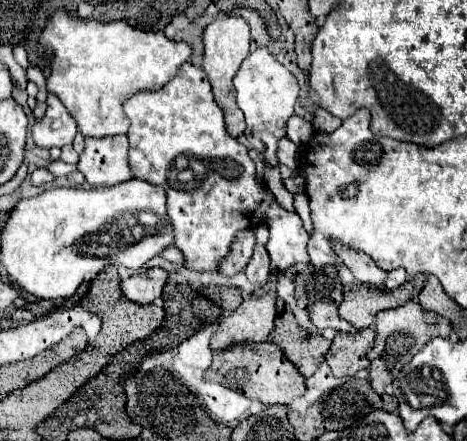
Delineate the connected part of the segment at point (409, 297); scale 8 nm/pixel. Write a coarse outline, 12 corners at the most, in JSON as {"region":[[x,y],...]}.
{"region":[[425,275],[395,291],[357,281],[345,289],[339,315],[357,329],[379,311],[415,301]]}

